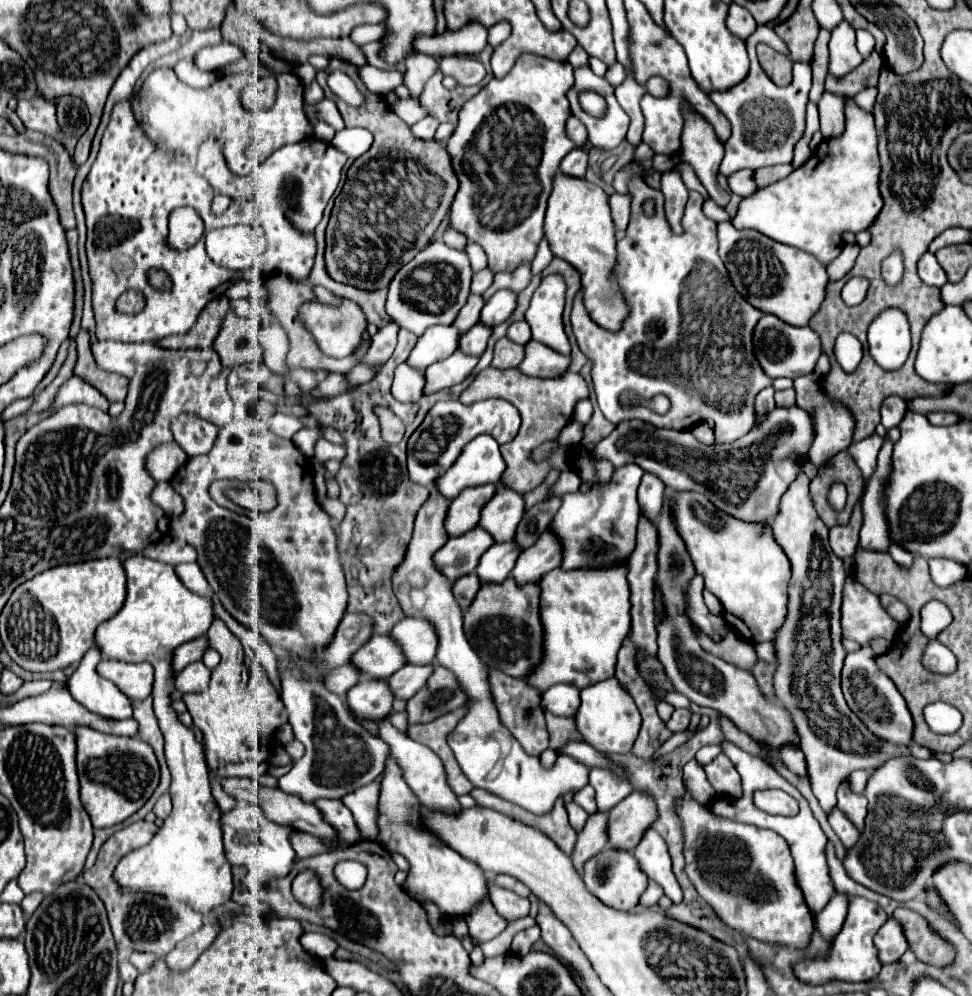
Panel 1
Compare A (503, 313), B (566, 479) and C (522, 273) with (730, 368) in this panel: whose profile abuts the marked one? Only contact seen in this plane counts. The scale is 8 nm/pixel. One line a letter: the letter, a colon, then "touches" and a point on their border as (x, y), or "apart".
A: apart
B: apart
C: apart

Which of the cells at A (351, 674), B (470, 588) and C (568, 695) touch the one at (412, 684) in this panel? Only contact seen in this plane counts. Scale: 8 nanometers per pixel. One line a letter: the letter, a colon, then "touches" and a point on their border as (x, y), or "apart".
A: apart
B: apart
C: apart

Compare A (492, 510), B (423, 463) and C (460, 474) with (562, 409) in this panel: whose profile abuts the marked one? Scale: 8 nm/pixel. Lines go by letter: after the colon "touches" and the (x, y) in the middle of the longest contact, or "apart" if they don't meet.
A: touches (514, 490)
B: touches (506, 401)
C: touches (504, 462)

